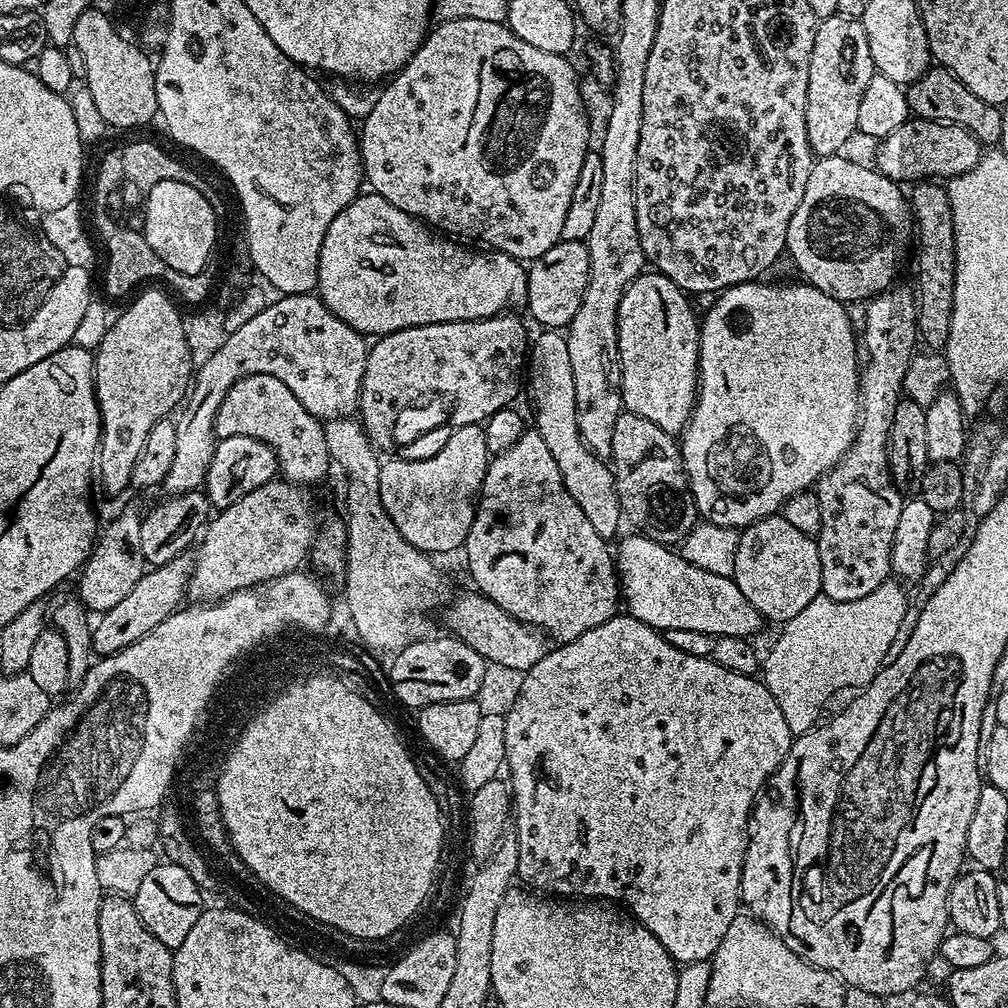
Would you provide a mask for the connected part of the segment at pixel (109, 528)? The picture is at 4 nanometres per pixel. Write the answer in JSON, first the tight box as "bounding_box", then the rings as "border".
{"bounding_box":[78,504,146,614],"border":[[[128,504],[108,525],[103,525],[98,539],[83,568],[78,573],[80,592],[78,599],[89,613],[99,614],[118,606],[130,590],[138,583],[146,571],[144,555],[142,554],[142,538],[140,537],[140,522],[142,516],[132,504]]]}

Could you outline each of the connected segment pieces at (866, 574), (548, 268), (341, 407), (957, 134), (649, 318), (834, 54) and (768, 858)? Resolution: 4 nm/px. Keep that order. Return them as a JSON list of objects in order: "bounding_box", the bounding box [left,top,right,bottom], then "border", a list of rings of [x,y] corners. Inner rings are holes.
[{"bounding_box":[814,286,918,602],"border":[[[893,286],[867,301],[862,336],[872,343],[868,348],[872,357],[859,373],[860,415],[856,421],[856,438],[844,457],[828,469],[814,485],[820,511],[820,531],[814,537],[820,559],[820,590],[823,595],[838,602],[866,598],[866,594],[885,584],[892,572],[894,530],[898,526],[898,514],[902,514],[905,497],[900,496],[901,489],[894,483],[888,467],[888,431],[894,422],[894,410],[902,399],[907,368],[918,352],[916,297],[911,287],[900,287]]]},{"bounding_box":[526,240,590,329],"border":[[[560,240],[542,258],[531,261],[528,273],[526,309],[545,329],[563,329],[582,306],[584,291],[590,274],[590,254],[583,240]]]},{"bounding_box":[162,295,369,496],"border":[[[281,295],[276,299],[250,322],[225,335],[218,350],[195,369],[184,413],[182,408],[176,420],[178,442],[174,462],[162,483],[168,496],[203,489],[218,439],[216,415],[230,386],[244,376],[276,376],[278,382],[286,382],[294,390],[294,398],[321,422],[348,418],[357,411],[369,341],[337,318],[319,295]]]},{"bounding_box":[875,118,982,182],"border":[[[910,118],[894,134],[879,141],[875,167],[891,180],[905,182],[924,182],[929,178],[951,178],[974,170],[980,161],[982,145],[962,126],[957,124],[939,124],[936,120]]]},{"bounding_box":[616,270,700,434],"border":[[[645,270],[622,294],[616,319],[623,407],[673,434],[683,433],[696,405],[696,389],[700,387],[700,326],[688,300],[691,299],[670,278],[655,270]]]},{"bounding_box":[806,16,877,157],"border":[[[826,16],[817,23],[814,34],[814,50],[810,54],[810,78],[806,90],[806,134],[808,145],[817,157],[835,156],[851,136],[857,135],[858,109],[862,93],[870,78],[877,75],[874,58],[870,58],[870,42],[866,42],[866,30],[860,20],[848,16]]]},{"bounding_box":[740,735,812,961],"border":[[[804,735],[793,739],[786,758],[768,781],[762,795],[754,805],[754,823],[750,828],[748,853],[744,855],[744,869],[740,879],[740,898],[750,907],[751,915],[763,920],[794,954],[808,961],[812,948],[800,940],[796,932],[796,908],[800,908],[800,896],[804,896],[804,876],[800,876],[800,848],[804,848],[804,832],[808,832],[808,820],[804,820],[804,780],[800,780],[800,768],[804,768]]]}]

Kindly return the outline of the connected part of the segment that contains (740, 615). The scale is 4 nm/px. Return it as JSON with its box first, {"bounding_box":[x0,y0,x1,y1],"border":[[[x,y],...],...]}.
{"bounding_box":[614,534,764,638],"border":[[[631,534],[615,547],[614,559],[618,582],[627,613],[657,631],[666,629],[697,630],[713,636],[750,638],[764,619],[746,602],[732,577],[711,574],[686,560],[665,544],[639,534]]]}

